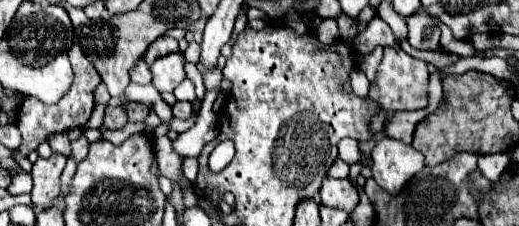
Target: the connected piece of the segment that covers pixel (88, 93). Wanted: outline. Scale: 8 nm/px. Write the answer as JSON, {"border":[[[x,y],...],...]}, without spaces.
{"border":[[[74,43],[68,51],[70,55],[70,63],[72,63],[72,69],[74,69],[74,83],[72,83],[72,89],[54,105],[44,105],[40,99],[34,99],[34,97],[26,97],[20,105],[20,111],[18,111],[18,119],[16,119],[16,125],[18,129],[22,131],[22,145],[20,145],[20,153],[22,155],[28,155],[32,153],[34,149],[38,149],[38,145],[42,141],[46,141],[52,133],[64,133],[72,127],[82,127],[92,109],[94,109],[94,95],[92,91],[96,89],[96,85],[100,83],[100,75],[98,71],[94,69],[94,65],[88,61],[88,57],[82,53],[80,45]]]}

